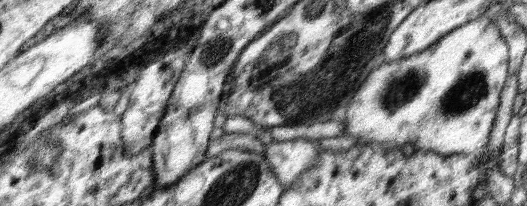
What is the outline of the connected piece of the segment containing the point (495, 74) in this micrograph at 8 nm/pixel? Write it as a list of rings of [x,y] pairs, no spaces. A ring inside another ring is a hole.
[[[480,17],[473,22],[461,26],[460,29],[453,30],[446,37],[441,38],[436,45],[429,46],[428,49],[422,50],[420,53],[414,54],[412,57],[402,58],[401,60],[392,60],[386,62],[385,60],[374,68],[363,81],[359,90],[355,94],[353,101],[347,106],[345,112],[345,126],[346,135],[357,138],[357,145],[374,145],[382,146],[384,149],[401,149],[413,150],[421,149],[422,151],[436,152],[437,154],[481,154],[487,148],[487,142],[491,144],[491,132],[495,126],[497,115],[500,114],[500,104],[502,101],[503,88],[507,78],[507,44],[501,38],[495,22],[491,18]]]

